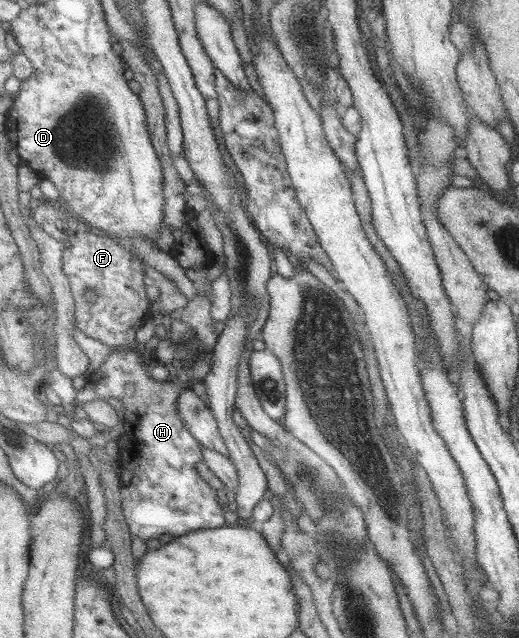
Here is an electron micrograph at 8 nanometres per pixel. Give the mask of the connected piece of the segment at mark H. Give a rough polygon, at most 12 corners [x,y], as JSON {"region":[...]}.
{"region":[[117,349],[87,382],[125,408],[121,498],[133,535],[227,526],[180,416],[189,384]]}

